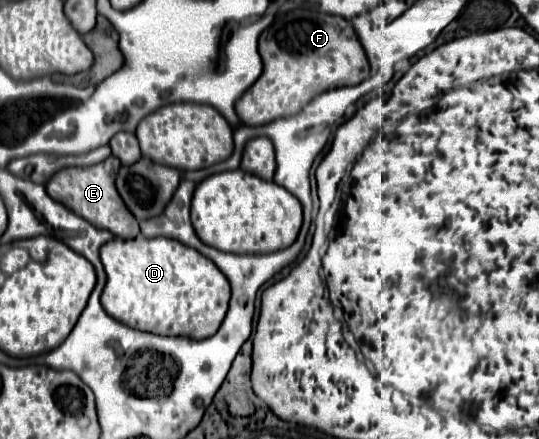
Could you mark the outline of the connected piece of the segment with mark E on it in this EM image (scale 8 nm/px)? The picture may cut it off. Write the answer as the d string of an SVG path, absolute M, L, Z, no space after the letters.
M109 156L107 160L103 160L101 164L95 164L95 166L63 168L57 174L53 174L53 178L45 184L47 194L55 202L59 202L65 208L69 208L71 212L75 212L77 216L91 222L95 228L105 228L123 240L137 238L139 224L133 218L133 214L127 210L127 206L123 204L121 196L115 190L115 174L117 174L119 166L121 166L121 162L115 156Z

